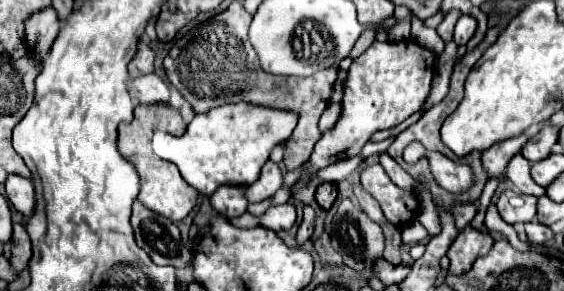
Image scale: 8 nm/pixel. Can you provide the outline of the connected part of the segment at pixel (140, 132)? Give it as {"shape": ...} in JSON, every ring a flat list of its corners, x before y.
{"shape":[[140,104,134,110,134,120,130,124,118,126,118,150,124,158,128,158,136,166,136,170,140,174,138,200,146,208,150,208,152,212,162,214,162,216,170,218,172,222,178,222,178,220,184,220,190,214,190,210,196,206,198,192,182,180,178,168,172,162,164,162,162,158,158,158,152,152,152,134,156,130,162,130,162,132,168,132,174,136,182,136,186,132,186,124,182,122,182,116,172,106,166,106,166,104,144,106,144,104]]}

